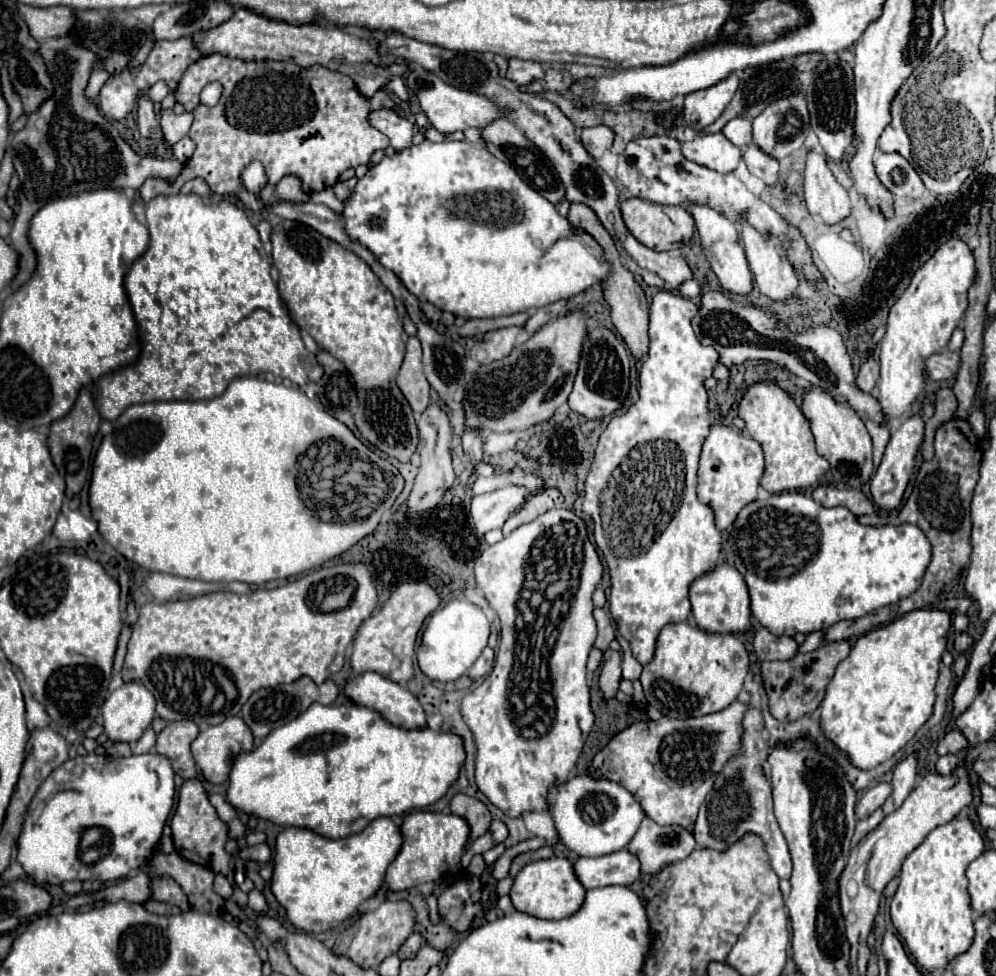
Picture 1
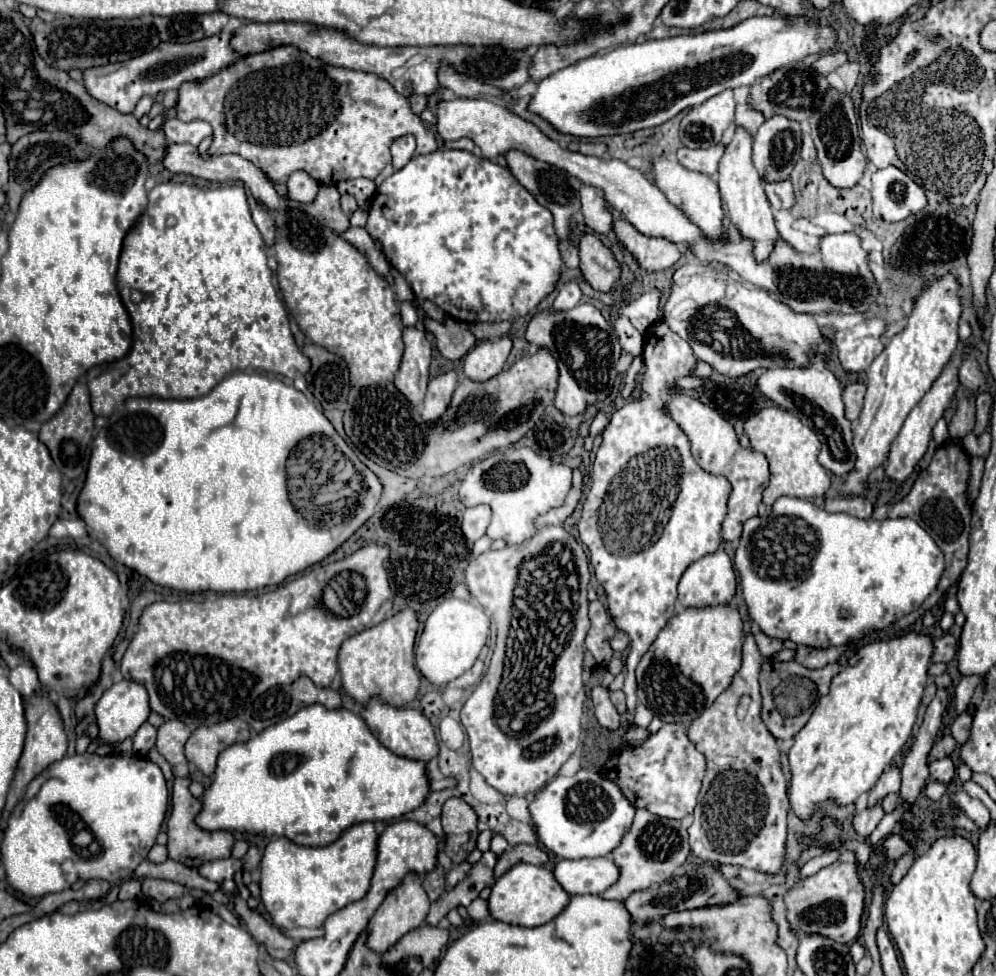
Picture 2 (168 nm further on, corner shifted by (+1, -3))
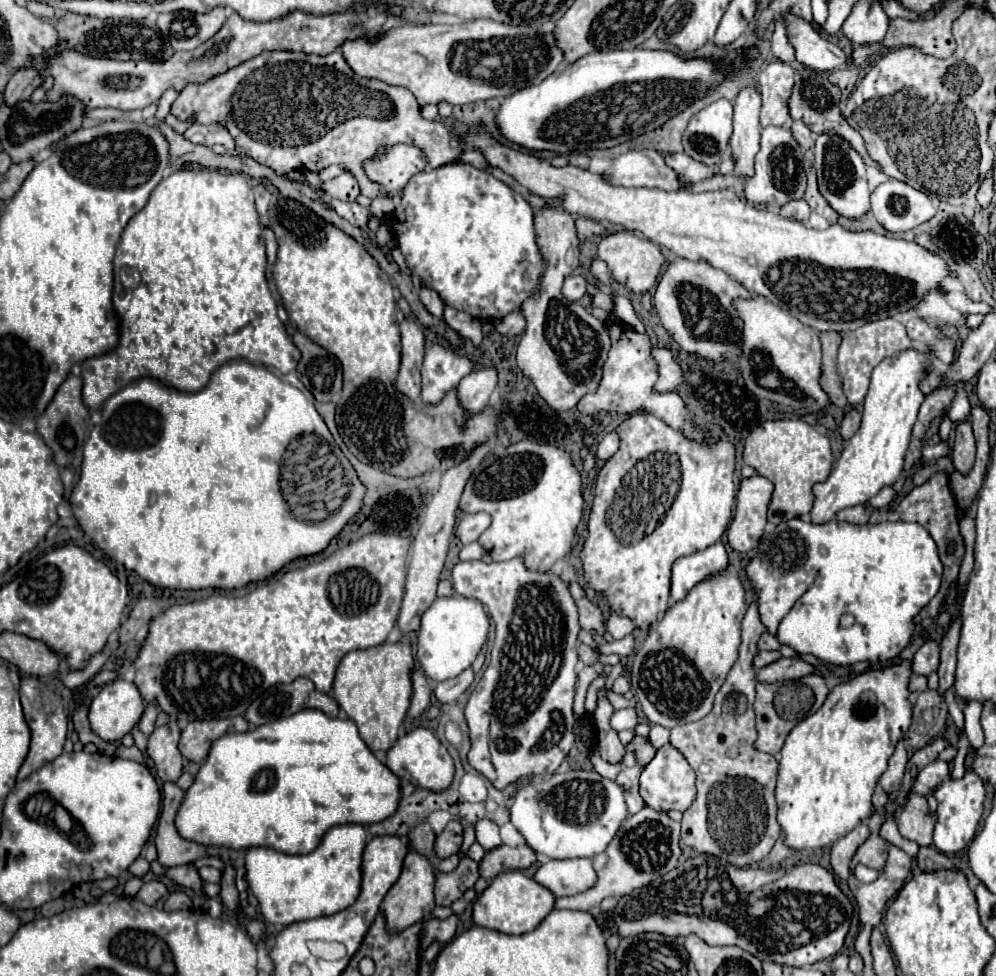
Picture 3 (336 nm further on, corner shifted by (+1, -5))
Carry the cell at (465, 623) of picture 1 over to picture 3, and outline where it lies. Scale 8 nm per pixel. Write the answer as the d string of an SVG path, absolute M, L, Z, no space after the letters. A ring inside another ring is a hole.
M448 596L436 598L432 606L420 618L418 644L416 644L416 660L422 666L424 674L430 680L448 680L456 678L462 670L470 668L476 660L482 644L488 636L490 620L484 612L484 606L474 598L464 596Z

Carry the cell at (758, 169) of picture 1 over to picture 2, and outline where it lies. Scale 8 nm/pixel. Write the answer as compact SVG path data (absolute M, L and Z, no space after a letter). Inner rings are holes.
M790 180L764 182L764 190L766 190L766 196L768 196L772 208L776 208L776 210L786 210L794 204L794 192L792 192Z

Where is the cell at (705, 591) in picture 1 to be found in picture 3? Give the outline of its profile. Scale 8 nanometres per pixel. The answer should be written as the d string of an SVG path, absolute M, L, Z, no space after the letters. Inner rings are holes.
M722 542L708 546L706 550L682 556L672 564L672 584L670 598L682 600L688 594L688 588L694 588L704 576L720 572L728 566L728 554Z

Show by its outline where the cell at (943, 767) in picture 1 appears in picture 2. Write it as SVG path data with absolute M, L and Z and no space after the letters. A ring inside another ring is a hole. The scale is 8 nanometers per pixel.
M942 758L942 760L936 760L930 764L930 776L938 782L944 782L948 784L956 774L956 766L950 758Z

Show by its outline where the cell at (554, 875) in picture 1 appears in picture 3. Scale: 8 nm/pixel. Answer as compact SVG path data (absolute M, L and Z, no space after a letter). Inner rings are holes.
M516 870L500 872L500 876L496 876L490 882L490 886L474 900L472 920L476 926L490 928L496 932L524 934L534 930L540 924L540 920L544 920L544 916L552 912L552 904L554 904L552 892L548 892L546 888L540 888L540 884L536 884L526 874Z

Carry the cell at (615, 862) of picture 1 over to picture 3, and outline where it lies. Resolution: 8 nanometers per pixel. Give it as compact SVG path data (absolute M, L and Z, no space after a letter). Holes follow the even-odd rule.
M590 858L550 860L542 864L532 878L558 898L574 896L576 892L584 892L584 888L592 888L596 882L596 872Z

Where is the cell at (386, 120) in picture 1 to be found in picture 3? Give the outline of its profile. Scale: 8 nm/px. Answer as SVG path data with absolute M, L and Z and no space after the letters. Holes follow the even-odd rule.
M408 144L384 146L372 160L366 160L366 176L382 186L382 192L390 198L400 196L408 180L426 168L426 156L420 148Z

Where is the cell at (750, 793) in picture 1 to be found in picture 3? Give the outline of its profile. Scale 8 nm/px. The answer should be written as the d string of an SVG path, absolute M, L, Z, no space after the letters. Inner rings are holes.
M752 602L748 606L744 620L742 620L740 656L738 656L736 664L732 666L726 682L718 690L712 712L706 714L698 722L690 722L690 724L672 728L672 736L670 736L670 744L686 758L690 768L696 772L696 790L698 790L696 800L682 814L680 840L700 854L712 854L712 856L728 860L730 864L736 864L740 868L756 866L762 858L768 856L774 842L780 838L780 826L776 822L776 800L774 800L778 762L774 756L756 752L752 748L752 744L756 740L756 728L754 728L754 724L756 724L756 720L754 720L756 670L752 666L752 658L758 652L756 642L764 630L766 630L766 626L760 620L758 604Z

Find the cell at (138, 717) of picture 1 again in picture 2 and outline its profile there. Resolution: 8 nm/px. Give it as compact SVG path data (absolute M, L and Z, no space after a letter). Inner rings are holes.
M118 680L96 704L96 720L100 738L110 744L132 738L136 730L148 720L150 702L148 692L138 682Z

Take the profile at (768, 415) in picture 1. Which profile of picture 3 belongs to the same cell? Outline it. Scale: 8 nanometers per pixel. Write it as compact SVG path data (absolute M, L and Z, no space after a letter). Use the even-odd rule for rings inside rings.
M800 418L764 422L750 432L744 446L744 464L774 484L774 494L768 504L768 522L774 526L802 518L812 510L812 484L828 478L832 462L834 456L828 436Z

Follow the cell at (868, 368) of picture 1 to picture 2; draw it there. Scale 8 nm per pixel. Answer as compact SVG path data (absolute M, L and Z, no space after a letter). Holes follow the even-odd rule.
M862 380L850 382L844 390L844 404L846 404L846 418L848 420L856 420L860 416L860 406L862 406L862 398L866 394L866 384Z

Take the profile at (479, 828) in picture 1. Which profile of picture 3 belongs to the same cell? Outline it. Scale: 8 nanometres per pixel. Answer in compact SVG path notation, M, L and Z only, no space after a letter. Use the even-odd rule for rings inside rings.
M458 820L448 822L448 826L436 836L434 842L434 852L438 858L448 858L452 854L460 852L460 844L462 844L462 824Z

